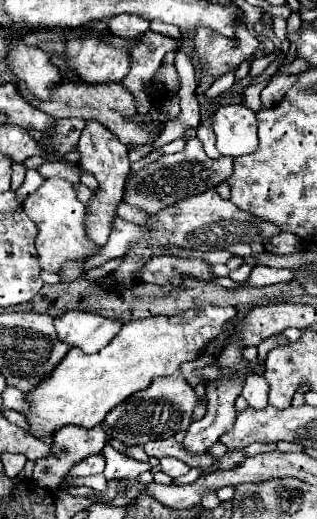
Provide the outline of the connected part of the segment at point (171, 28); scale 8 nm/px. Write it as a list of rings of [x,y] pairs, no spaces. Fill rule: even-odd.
[[[153,21],[149,29],[155,31],[155,33],[161,33],[161,35],[165,35],[165,37],[177,39],[177,41],[181,39],[181,31],[177,29],[177,25],[169,25],[169,23],[163,23],[163,21]]]

